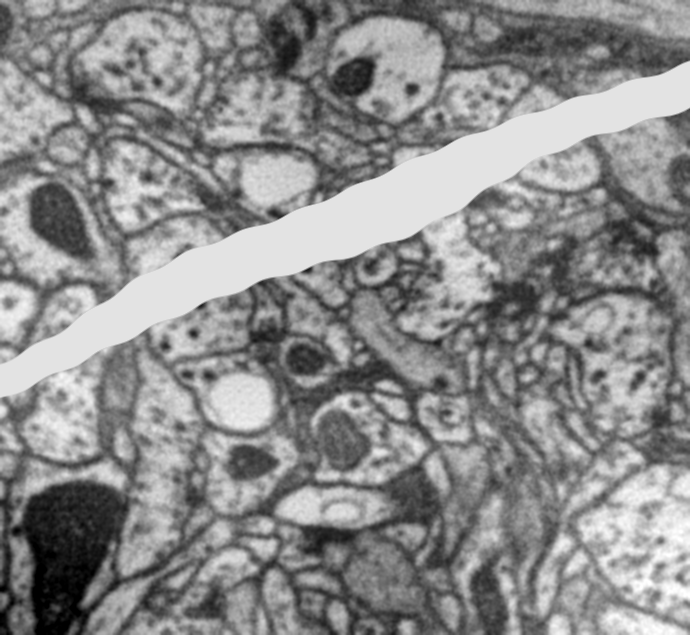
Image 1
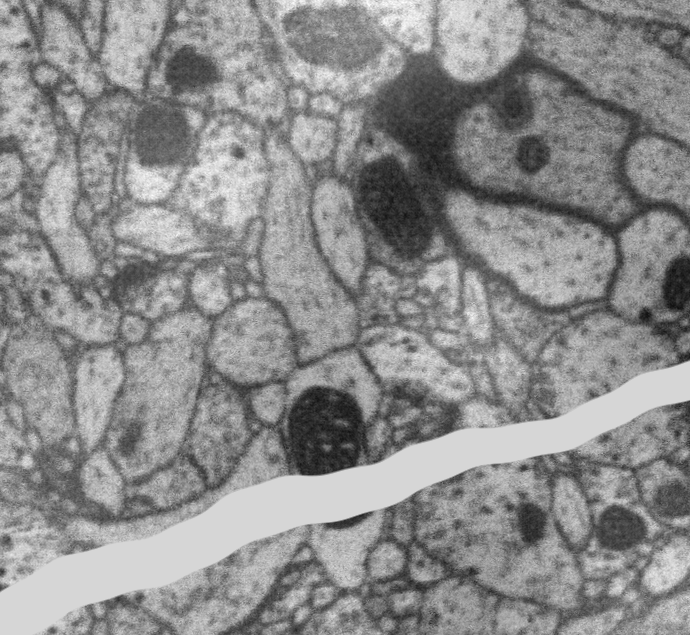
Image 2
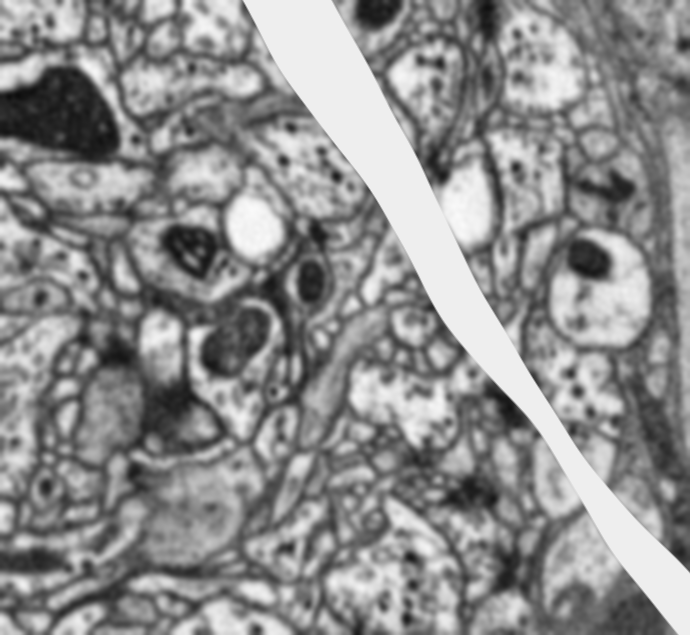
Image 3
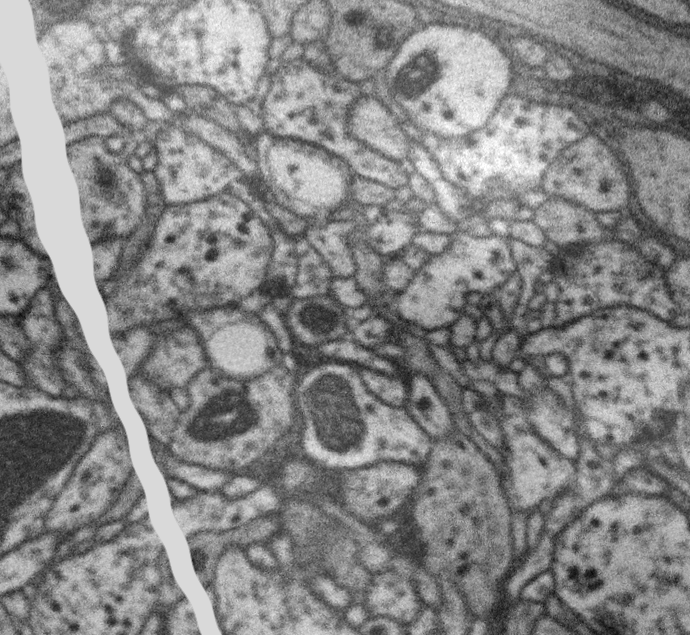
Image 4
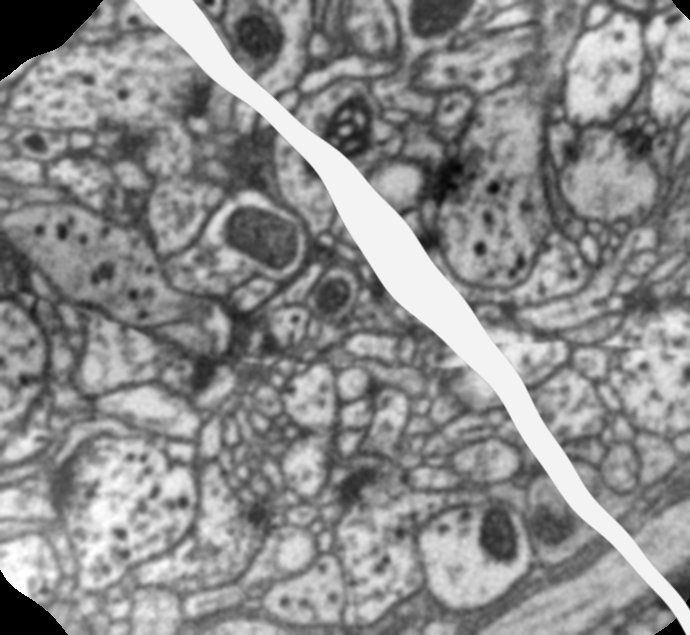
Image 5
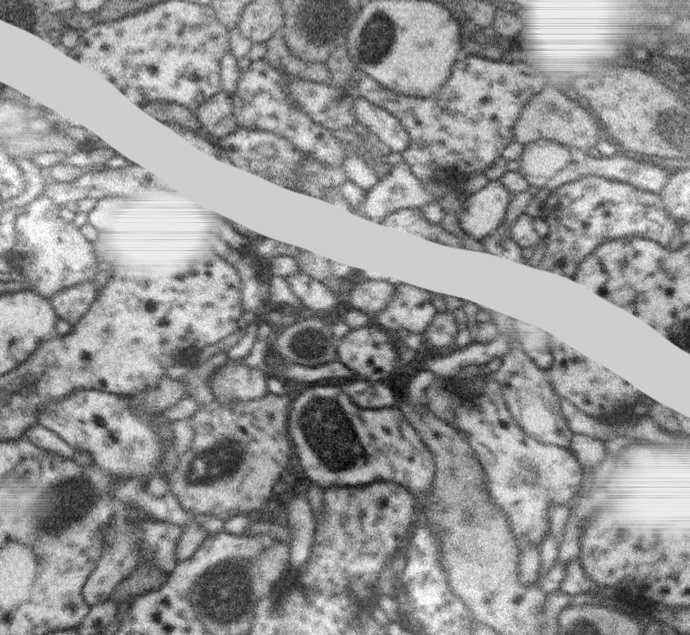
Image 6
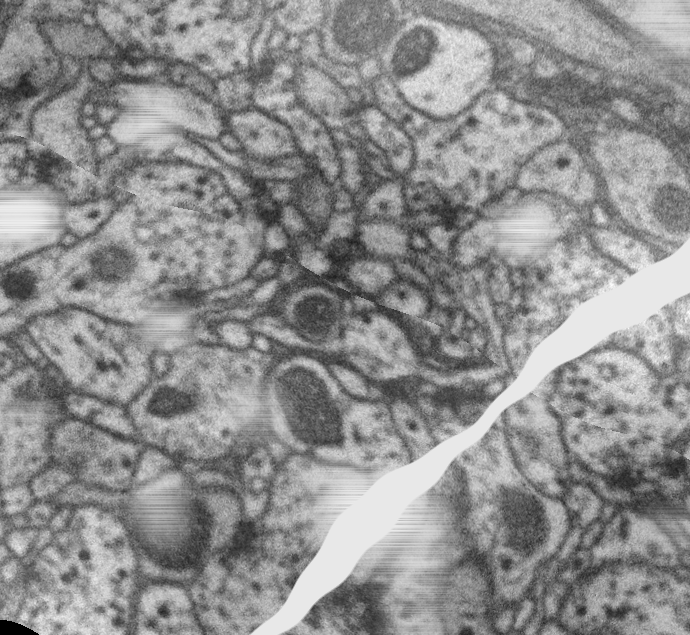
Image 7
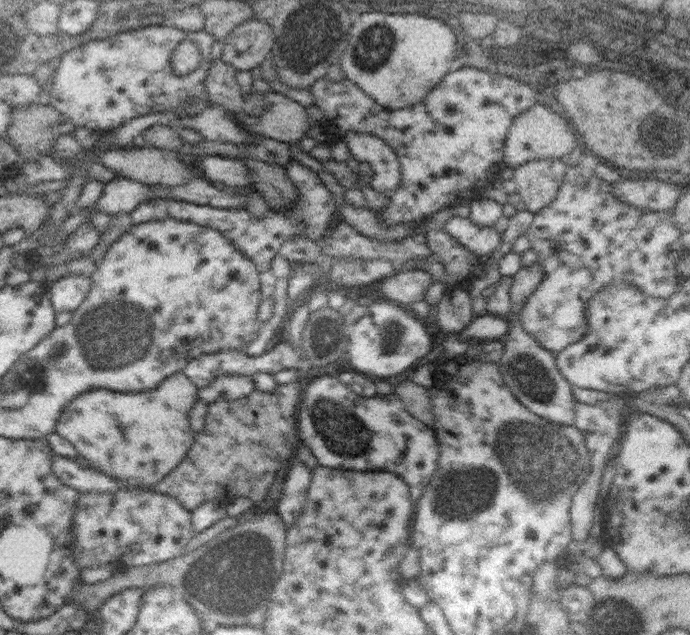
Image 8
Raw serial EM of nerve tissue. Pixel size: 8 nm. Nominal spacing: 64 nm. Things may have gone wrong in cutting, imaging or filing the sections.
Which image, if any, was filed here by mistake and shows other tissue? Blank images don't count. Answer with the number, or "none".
2

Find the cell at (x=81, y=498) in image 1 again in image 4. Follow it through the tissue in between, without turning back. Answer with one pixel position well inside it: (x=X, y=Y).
(x=20, y=450)

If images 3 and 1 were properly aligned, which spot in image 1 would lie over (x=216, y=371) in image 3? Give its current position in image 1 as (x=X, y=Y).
(x=363, y=461)

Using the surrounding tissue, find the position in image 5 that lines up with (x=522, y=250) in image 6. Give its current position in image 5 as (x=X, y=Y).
(x=248, y=469)

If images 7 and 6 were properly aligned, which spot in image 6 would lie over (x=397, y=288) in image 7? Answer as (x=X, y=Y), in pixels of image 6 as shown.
(x=404, y=303)

